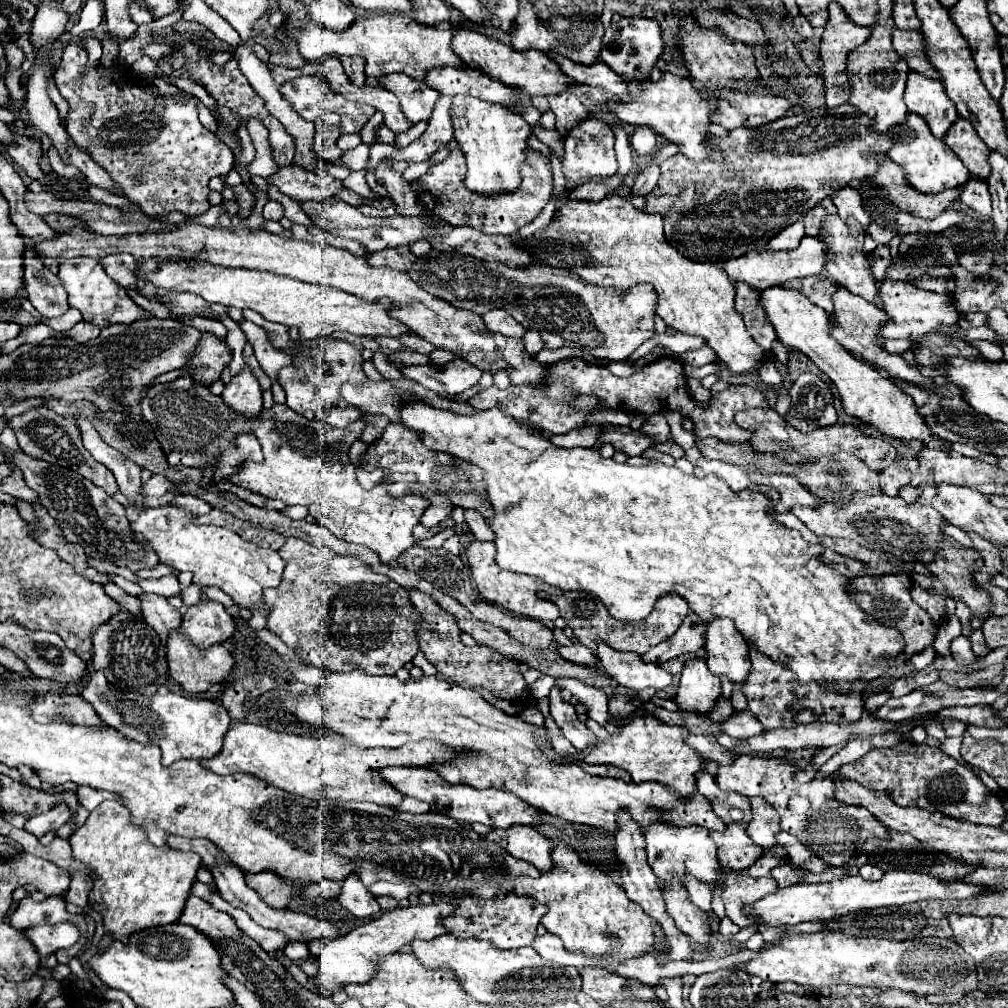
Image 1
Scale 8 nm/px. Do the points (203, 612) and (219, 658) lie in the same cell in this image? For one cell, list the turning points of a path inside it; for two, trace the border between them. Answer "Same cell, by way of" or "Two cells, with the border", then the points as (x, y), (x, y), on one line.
Two cells, with the border (180, 630), (188, 636), (188, 639), (196, 647), (206, 650), (214, 645), (222, 644)

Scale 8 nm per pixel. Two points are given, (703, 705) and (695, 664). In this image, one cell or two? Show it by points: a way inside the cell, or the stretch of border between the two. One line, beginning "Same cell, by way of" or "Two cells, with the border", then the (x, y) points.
Same cell, by way of (700, 697)

